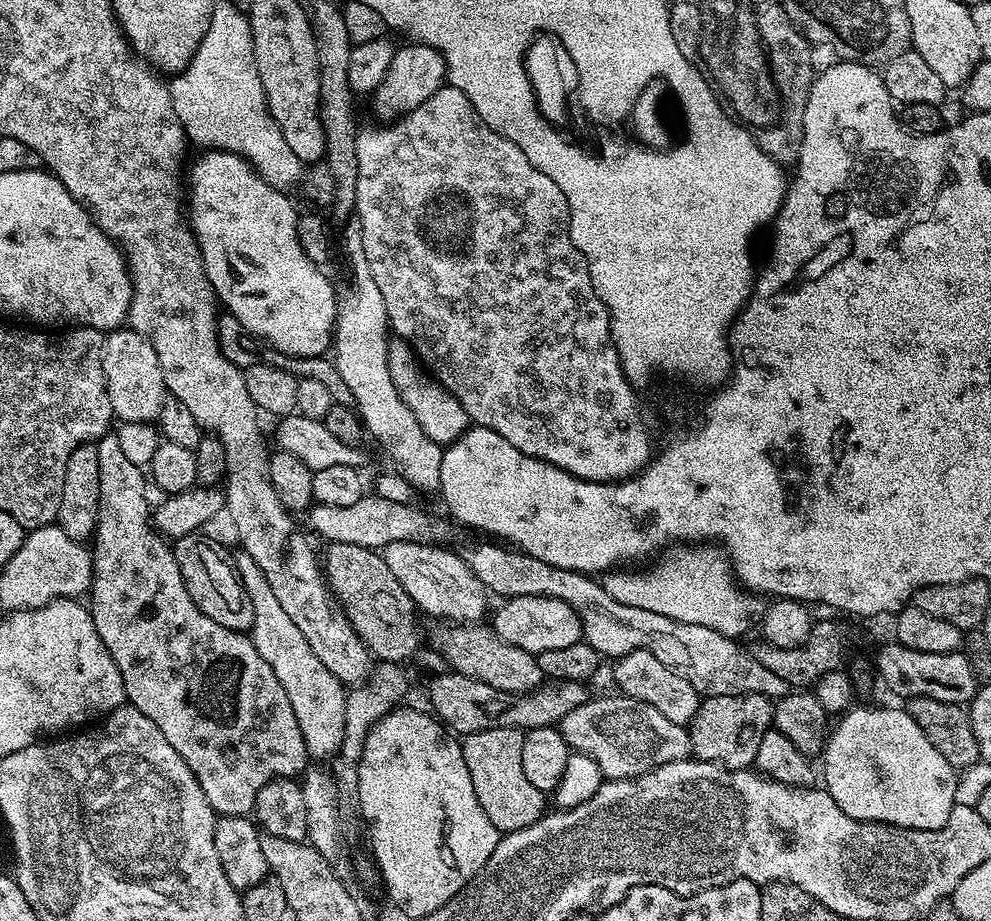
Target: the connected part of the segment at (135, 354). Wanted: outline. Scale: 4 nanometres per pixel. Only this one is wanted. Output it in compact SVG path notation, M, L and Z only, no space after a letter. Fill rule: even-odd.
M113 331L104 342L104 381L108 387L112 415L120 422L152 424L160 419L166 395L158 354L154 354L154 346L150 346L141 332L124 331Z

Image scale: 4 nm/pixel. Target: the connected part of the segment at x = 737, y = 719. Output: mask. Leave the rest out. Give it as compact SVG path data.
M706 696L701 699L691 724L687 725L688 747L697 760L709 760L729 768L751 769L756 762L762 734L773 727L773 701L766 696Z

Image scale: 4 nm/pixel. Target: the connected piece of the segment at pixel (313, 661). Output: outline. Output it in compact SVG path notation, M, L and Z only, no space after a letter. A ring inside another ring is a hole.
M243 550L234 556L236 573L244 583L246 594L250 594L250 602L254 606L254 622L250 639L252 645L266 658L266 662L274 670L278 682L282 682L282 690L286 690L286 698L290 698L290 706L294 706L294 718L298 718L298 730L302 730L302 738L306 738L309 757L324 760L327 756L335 757L340 751L346 730L346 695L345 685L341 684L311 650L306 638L302 636L294 621L282 610L277 595L270 588L266 575L259 568L254 558Z

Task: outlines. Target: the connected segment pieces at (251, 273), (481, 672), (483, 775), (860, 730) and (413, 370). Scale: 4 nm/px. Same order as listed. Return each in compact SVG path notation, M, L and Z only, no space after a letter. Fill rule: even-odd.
M205 151L192 164L186 184L192 187L190 227L200 244L204 269L227 315L238 318L245 333L261 336L285 357L321 356L333 347L338 311L338 292L332 289L325 269L310 262L300 241L298 211L285 193L256 173L247 160L229 152Z
M454 624L447 626L436 626L432 632L432 644L444 655L447 667L462 676L469 676L478 682L486 682L486 686L494 686L494 690L506 690L513 694L531 694L540 687L542 677L536 656L531 652L522 650L518 646L510 646L501 636L496 635L488 626L477 626L476 624Z
M518 728L478 730L463 737L460 749L466 758L466 770L470 770L470 782L474 782L474 794L478 794L478 806L486 810L486 818L494 822L501 834L522 830L545 815L545 793L527 780L522 771L522 742L524 732Z
M853 706L843 713L839 720L840 725L837 728L835 725L835 728L827 737L822 753L822 761L824 760L824 784L822 783L822 788L823 791L830 794L830 798L834 798L834 802L838 806L838 810L842 810L842 814L850 814L850 818L855 820L873 820L875 824L893 824L899 828L913 828L914 830L938 830L942 826L946 826L952 809L957 807L957 769L952 768L950 762L946 762L946 758L942 758L942 754L938 754L938 750L934 750L933 744L930 743L930 738L926 738L926 734L922 734L918 722L914 722L914 718L910 718L907 710L903 707L859 708L859 706Z
M399 338L389 339L388 361L390 362L390 378L394 378L394 386L418 422L418 426L436 444L447 446L454 443L459 436L464 435L470 427L470 421L462 402L454 398L422 367L416 357L416 351Z

